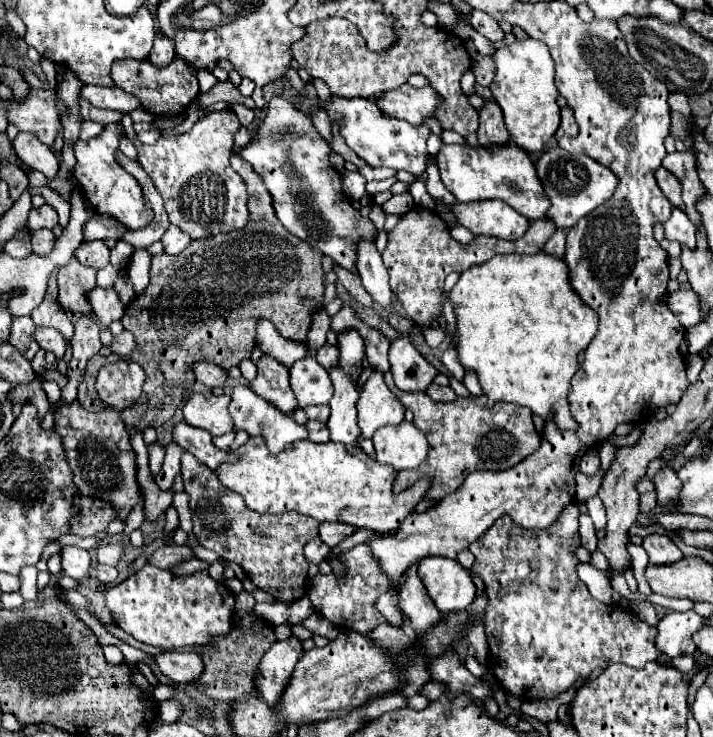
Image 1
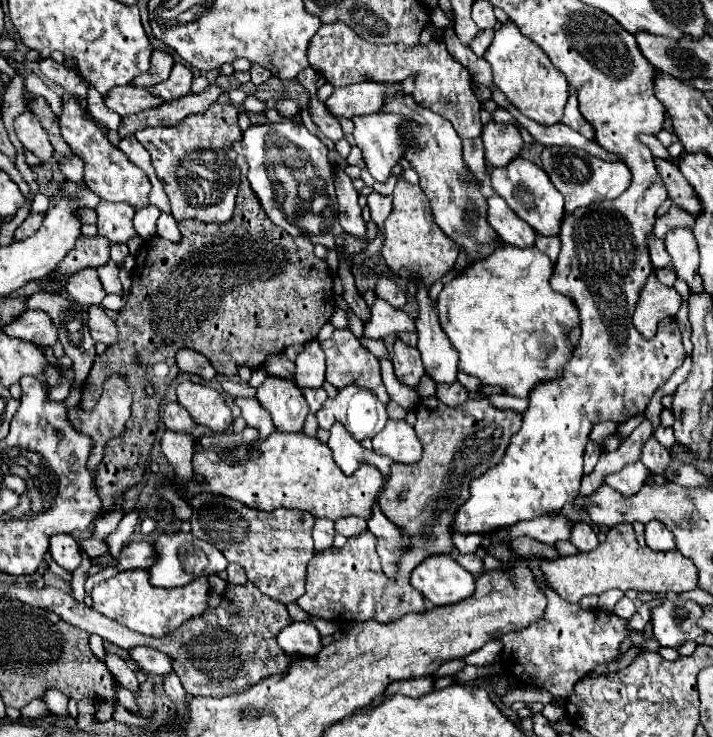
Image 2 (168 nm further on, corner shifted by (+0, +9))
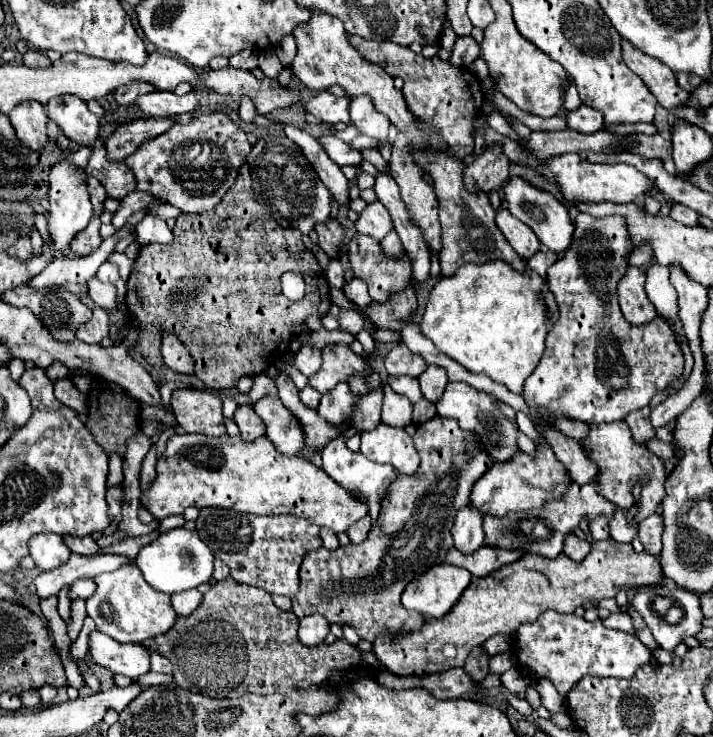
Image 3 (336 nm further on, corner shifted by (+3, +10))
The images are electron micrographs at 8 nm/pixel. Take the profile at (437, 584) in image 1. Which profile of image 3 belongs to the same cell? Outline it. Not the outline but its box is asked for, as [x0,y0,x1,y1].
[402,564,472,618]

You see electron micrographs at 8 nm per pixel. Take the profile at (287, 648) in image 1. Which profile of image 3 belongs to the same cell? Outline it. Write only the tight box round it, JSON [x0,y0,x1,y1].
[298,614,330,646]

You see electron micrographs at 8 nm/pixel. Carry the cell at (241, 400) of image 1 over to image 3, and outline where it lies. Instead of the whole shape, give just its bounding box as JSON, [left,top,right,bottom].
[234,406,266,442]

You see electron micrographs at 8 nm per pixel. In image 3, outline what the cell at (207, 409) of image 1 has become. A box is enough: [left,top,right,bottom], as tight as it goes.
[172,388,224,436]

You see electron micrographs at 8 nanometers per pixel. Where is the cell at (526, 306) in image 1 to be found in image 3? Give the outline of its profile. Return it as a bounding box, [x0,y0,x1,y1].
[420,260,548,394]

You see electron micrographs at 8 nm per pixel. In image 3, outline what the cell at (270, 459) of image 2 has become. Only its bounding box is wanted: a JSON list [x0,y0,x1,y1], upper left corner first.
[140,434,368,534]

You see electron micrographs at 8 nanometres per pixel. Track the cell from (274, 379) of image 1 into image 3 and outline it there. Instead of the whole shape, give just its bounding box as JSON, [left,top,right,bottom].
[254,396,304,456]

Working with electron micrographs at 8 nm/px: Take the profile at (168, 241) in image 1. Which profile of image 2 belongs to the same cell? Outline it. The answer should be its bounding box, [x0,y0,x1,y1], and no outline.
[157,213,181,241]

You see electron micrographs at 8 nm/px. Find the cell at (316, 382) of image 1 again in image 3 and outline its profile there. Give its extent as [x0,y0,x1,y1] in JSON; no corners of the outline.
[294,346,322,376]

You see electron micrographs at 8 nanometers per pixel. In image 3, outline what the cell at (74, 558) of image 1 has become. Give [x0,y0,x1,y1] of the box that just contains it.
[28,534,70,570]

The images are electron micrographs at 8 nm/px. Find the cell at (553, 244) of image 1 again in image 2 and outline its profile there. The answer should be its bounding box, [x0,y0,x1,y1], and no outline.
[535,235,559,261]

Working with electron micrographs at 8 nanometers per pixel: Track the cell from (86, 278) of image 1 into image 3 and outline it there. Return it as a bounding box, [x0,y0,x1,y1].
[88,278,118,312]

